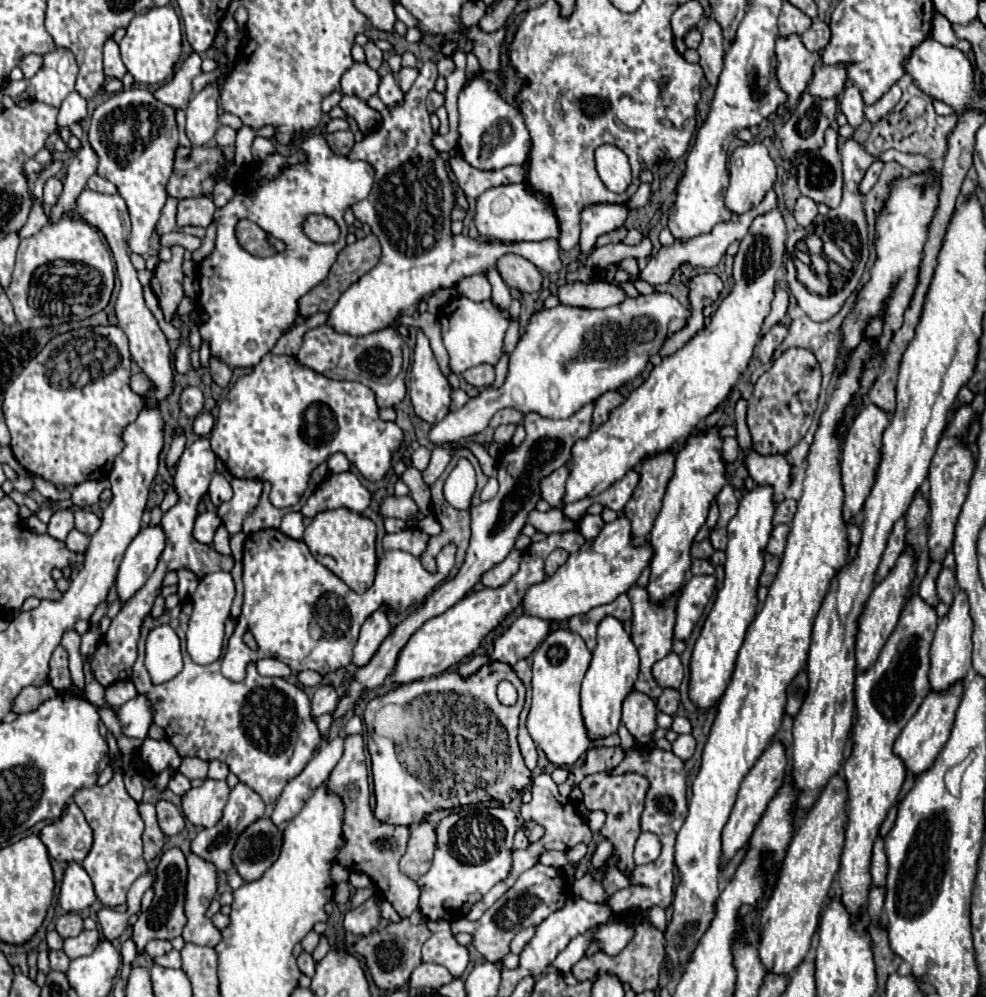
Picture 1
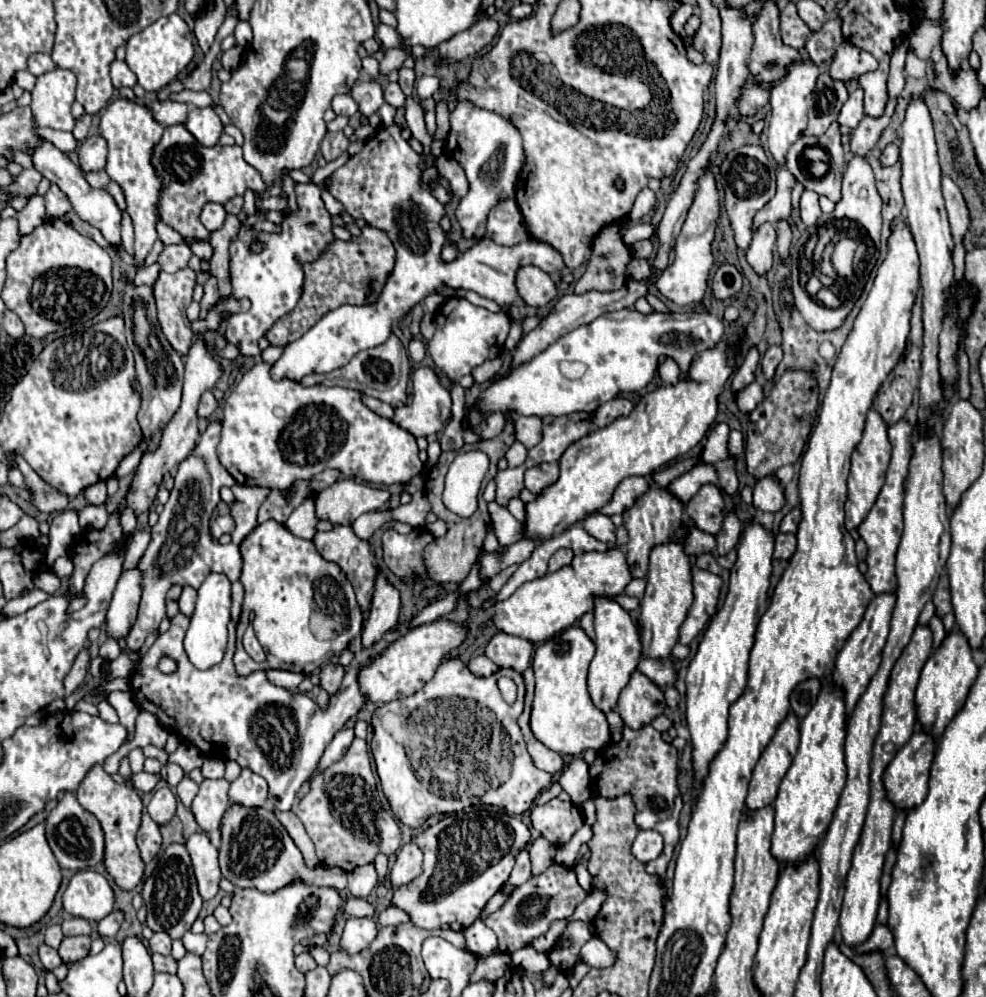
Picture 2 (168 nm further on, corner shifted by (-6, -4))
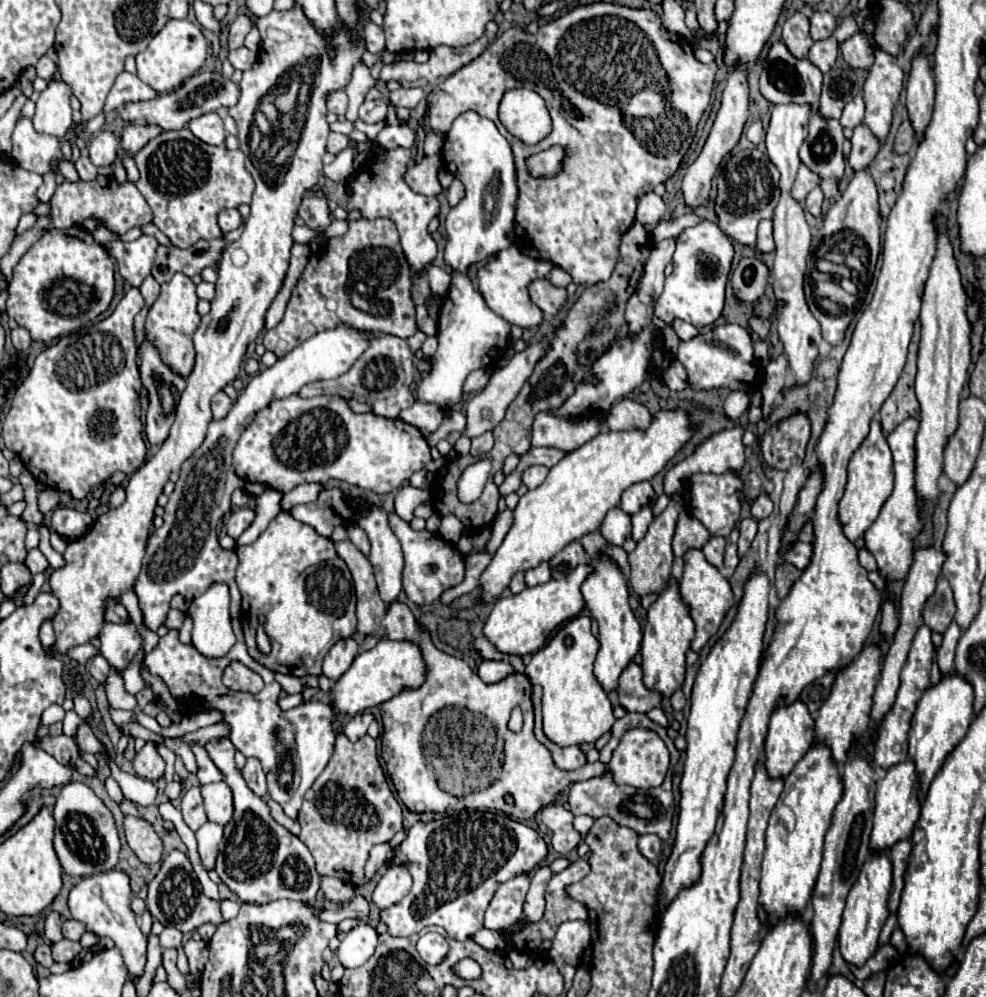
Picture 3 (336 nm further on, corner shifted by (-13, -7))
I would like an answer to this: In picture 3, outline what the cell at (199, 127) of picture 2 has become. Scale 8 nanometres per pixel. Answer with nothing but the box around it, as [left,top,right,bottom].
[190,112,226,146]

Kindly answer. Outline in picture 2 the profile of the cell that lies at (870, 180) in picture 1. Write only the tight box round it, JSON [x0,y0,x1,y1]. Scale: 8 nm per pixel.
[879,143,899,167]

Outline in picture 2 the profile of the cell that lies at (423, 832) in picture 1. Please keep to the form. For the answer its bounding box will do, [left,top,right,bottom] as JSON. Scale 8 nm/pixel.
[391,843,423,887]

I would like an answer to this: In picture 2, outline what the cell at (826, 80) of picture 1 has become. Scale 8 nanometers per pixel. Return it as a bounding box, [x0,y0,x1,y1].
[829,41,877,81]

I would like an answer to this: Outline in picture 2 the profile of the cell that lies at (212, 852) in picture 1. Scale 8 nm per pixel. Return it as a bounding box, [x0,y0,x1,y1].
[229,769,267,807]

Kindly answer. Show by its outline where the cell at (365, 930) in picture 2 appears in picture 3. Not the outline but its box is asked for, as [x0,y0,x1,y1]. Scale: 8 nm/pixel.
[336,922,378,968]

